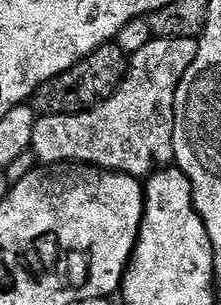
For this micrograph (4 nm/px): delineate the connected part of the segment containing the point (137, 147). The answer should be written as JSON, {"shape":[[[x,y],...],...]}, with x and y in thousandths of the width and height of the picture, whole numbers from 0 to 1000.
{"shape":[[[688,125],[588,187],[575,252],[475,334],[335,380],[186,380],[149,413],[140,495],[195,544],[403,538],[480,564],[557,564],[570,577],[661,584],[751,551],[792,521],[792,325],[801,282],[837,256],[837,230],[891,190],[896,128]]]}

